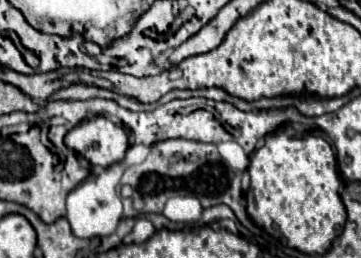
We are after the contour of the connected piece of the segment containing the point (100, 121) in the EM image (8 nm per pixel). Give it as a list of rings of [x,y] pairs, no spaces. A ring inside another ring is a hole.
[[[94,116],[90,122],[80,122],[72,128],[64,144],[86,158],[92,166],[108,168],[120,162],[128,150],[128,136],[124,128],[118,128],[104,116]]]

